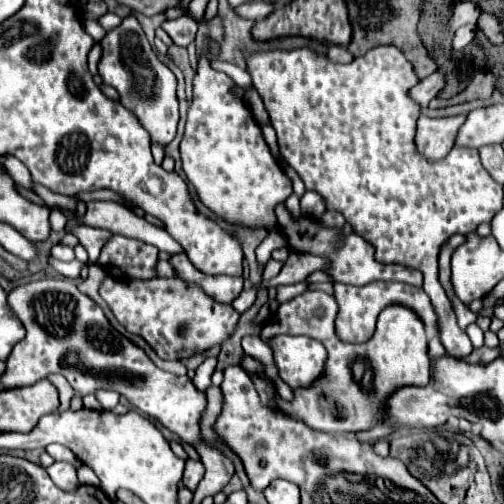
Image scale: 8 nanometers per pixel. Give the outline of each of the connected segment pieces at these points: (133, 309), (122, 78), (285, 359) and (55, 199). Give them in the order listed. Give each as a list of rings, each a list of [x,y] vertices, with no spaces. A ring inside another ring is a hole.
[[[108,277],[104,281],[104,291],[102,297],[106,293],[106,303],[112,309],[114,317],[120,321],[120,325],[134,333],[140,335],[154,351],[160,359],[184,359],[192,353],[204,351],[216,343],[222,343],[224,339],[228,339],[232,335],[232,331],[236,329],[238,323],[238,311],[234,311],[232,305],[224,305],[224,303],[216,303],[210,295],[206,295],[202,291],[202,287],[198,287],[196,283],[186,283],[186,281],[170,281],[170,279],[152,279],[152,281],[118,281]],[[186,325],[186,333],[180,335],[178,327]]]
[[[128,15],[122,23],[108,31],[100,41],[102,59],[98,65],[100,77],[106,85],[112,85],[120,93],[120,103],[128,107],[150,133],[152,141],[168,145],[176,137],[178,127],[178,99],[176,99],[176,77],[152,51],[138,19]]]
[[[278,335],[272,339],[272,351],[278,375],[290,387],[310,385],[322,373],[326,361],[324,345],[304,335]]]
[[[32,183],[32,191],[34,191],[48,207],[60,205],[60,207],[66,207],[66,209],[70,209],[70,211],[74,211],[74,207],[76,207],[76,201],[74,201],[74,199],[70,199],[70,197],[66,197],[66,195],[56,195],[56,193],[48,191],[44,185]]]

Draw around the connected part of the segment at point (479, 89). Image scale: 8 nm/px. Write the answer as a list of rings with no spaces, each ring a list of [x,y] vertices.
[[[480,71],[472,77],[470,85],[458,93],[456,97],[452,99],[432,99],[430,107],[432,109],[438,109],[438,107],[448,107],[448,105],[458,105],[458,103],[464,103],[464,101],[472,101],[472,99],[488,99],[494,91],[494,75],[490,71]]]

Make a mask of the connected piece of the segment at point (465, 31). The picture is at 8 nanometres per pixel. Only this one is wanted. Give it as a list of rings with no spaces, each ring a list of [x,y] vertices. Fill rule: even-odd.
[[[464,25],[464,27],[460,27],[458,31],[456,31],[456,35],[454,35],[454,41],[452,41],[452,49],[454,51],[458,51],[458,49],[464,49],[472,39],[474,39],[474,31],[476,31],[476,27],[470,27],[470,25]]]

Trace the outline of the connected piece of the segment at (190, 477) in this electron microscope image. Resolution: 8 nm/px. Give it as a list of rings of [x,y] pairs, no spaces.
[[[188,459],[186,461],[186,471],[184,471],[184,477],[182,477],[182,483],[190,489],[190,491],[196,491],[200,479],[204,477],[204,465],[200,461],[192,461]]]

